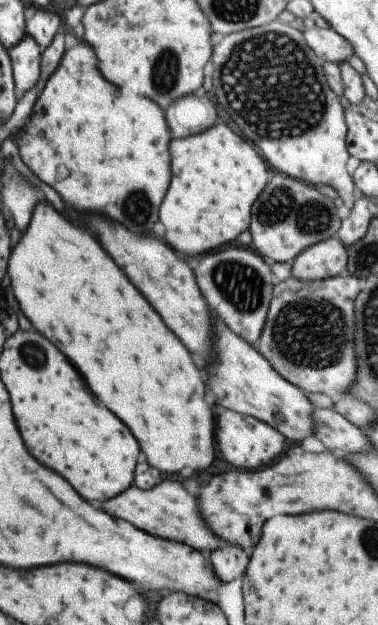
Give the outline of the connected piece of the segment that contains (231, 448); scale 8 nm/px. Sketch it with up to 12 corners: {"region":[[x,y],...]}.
{"region":[[217,412],[215,444],[232,469],[272,464],[285,438],[255,418]]}

